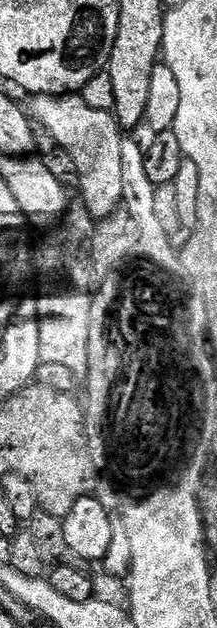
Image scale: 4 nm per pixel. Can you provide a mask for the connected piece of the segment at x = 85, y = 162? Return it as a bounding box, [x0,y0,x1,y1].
[29,95,125,219]

